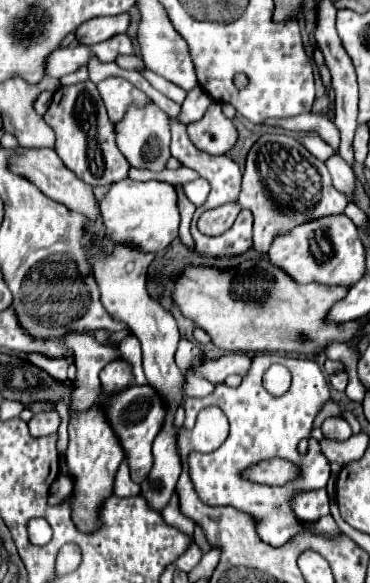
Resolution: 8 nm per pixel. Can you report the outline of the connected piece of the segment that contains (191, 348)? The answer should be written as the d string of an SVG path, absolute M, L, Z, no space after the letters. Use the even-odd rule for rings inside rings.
M181 339L175 357L177 357L177 365L179 365L181 373L183 373L183 375L189 375L187 369L189 369L189 365L193 363L195 357L201 357L201 351L199 351L199 347L197 347L193 341L189 341L189 339Z

